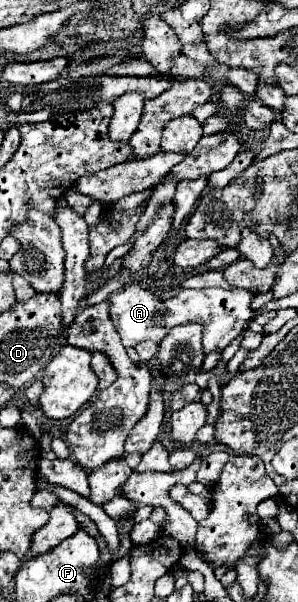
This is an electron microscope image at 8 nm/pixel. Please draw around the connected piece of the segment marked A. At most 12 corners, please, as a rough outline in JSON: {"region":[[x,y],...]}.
{"region":[[127,284],[111,320],[125,348],[159,344],[197,322],[203,352],[225,350],[251,322],[245,288],[181,290],[161,300]]}

